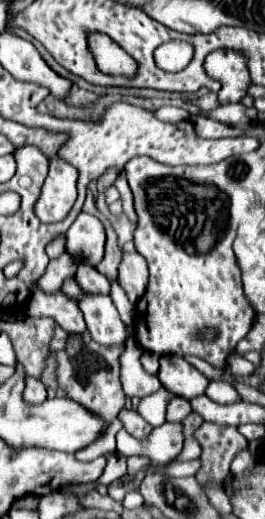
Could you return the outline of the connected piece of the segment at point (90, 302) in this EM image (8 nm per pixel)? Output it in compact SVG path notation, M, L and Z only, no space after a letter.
M74 276L65 279L61 289L68 297L77 300L85 323L87 323L87 329L97 343L113 345L113 343L123 343L129 337L123 321L119 319L117 307L109 295L83 293Z

